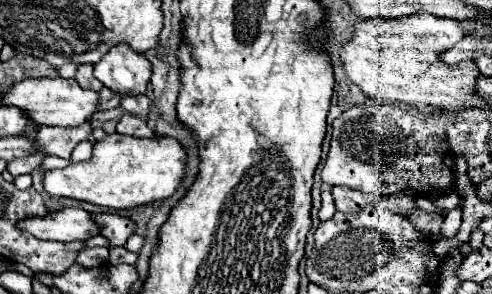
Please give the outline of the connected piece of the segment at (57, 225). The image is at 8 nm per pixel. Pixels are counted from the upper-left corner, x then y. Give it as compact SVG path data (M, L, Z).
M76 207L46 213L44 217L26 217L18 223L18 227L48 241L86 241L100 233L96 223L92 223L90 213Z

